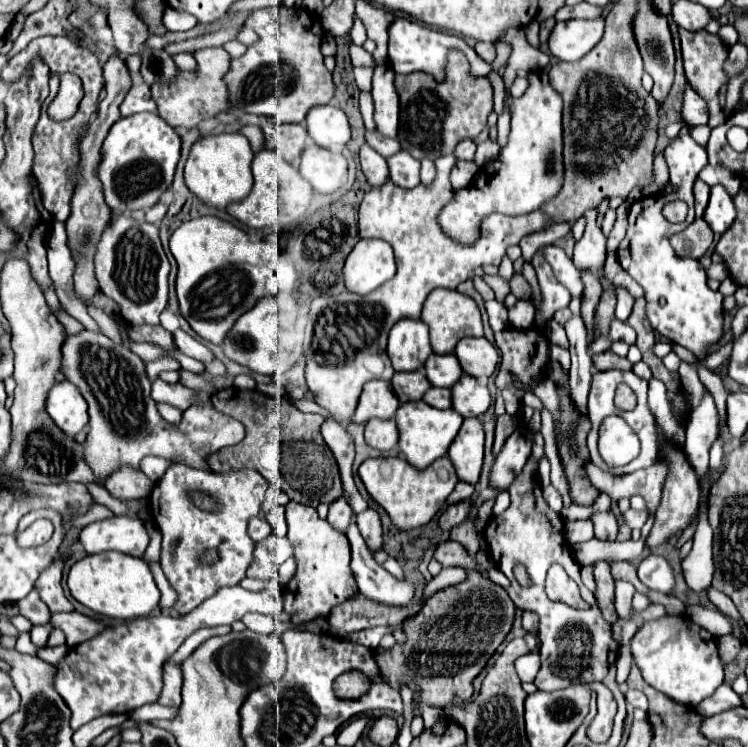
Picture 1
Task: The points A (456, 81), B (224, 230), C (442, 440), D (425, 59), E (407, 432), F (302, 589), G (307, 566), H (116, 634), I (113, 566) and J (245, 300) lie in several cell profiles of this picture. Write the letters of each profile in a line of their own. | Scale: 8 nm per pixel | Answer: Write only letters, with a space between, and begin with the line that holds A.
A
B J
C E
D
F G
H
I

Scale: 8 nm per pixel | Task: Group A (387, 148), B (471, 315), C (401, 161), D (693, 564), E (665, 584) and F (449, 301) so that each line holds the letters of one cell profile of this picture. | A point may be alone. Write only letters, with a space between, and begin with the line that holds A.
A
B F
C
D
E

